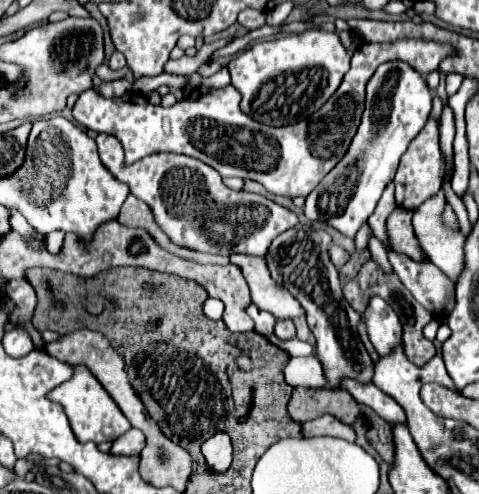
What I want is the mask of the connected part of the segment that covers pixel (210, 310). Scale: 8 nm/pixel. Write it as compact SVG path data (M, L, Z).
M208 298L206 304L204 304L204 312L206 312L208 318L220 320L222 314L224 314L224 302L222 300L214 300L214 298Z

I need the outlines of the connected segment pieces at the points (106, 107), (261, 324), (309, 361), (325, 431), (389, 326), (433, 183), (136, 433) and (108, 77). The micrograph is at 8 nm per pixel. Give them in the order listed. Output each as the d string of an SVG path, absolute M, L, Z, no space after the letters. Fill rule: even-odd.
M416 38L390 44L360 44L352 56L350 70L332 98L320 110L308 116L308 120L280 128L260 124L246 116L240 110L240 92L230 84L224 88L194 88L188 98L170 108L154 106L144 94L134 90L116 98L104 98L94 90L86 90L76 100L72 114L76 122L88 130L116 136L124 148L126 162L136 162L156 152L186 154L212 166L220 176L256 180L272 194L290 198L308 196L348 150L364 112L366 84L380 64L388 60L404 60L416 72L428 76L430 72L438 70L444 58L454 54L456 50L450 44Z
M254 302L248 306L248 314L252 316L252 320L256 322L258 326L258 332L260 334L268 334L268 332L274 332L274 324L276 324L276 318L268 312L262 312L260 308L254 306Z
M291 357L284 366L284 378L290 386L326 386L324 368L317 357Z
M320 416L316 420L308 420L302 424L302 434L304 436L334 436L334 438L342 438L348 442L356 440L356 434L352 430L352 426L336 420L334 416Z
M380 296L368 300L366 310L362 312L362 322L366 324L368 338L378 354L392 352L396 344L402 342L402 326L396 312Z
M430 118L424 130L410 142L408 150L404 152L394 184L396 184L396 204L400 208L416 210L428 196L436 194L442 188L442 172L444 172L444 160L438 144L438 124Z
M130 428L128 434L122 434L118 440L112 442L110 454L114 454L114 456L138 456L142 452L144 444L146 444L144 434L136 428Z
M105 61L102 65L100 65L96 70L96 76L99 77L102 81L111 81L115 79L120 79L125 77L127 72L129 72L130 69L126 65L124 68L120 70L110 70L108 66L108 62Z

